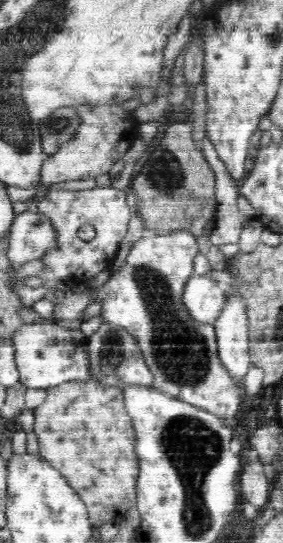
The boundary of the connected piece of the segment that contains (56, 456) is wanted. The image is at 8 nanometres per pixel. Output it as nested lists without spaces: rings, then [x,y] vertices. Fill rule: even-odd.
[[[71,379],[46,388],[46,399],[35,412],[34,432],[38,435],[39,454],[55,466],[69,482],[85,505],[91,526],[106,522],[120,523],[124,514],[136,506],[135,485],[138,479],[139,462],[133,449],[132,419],[125,411],[124,394],[119,388],[105,387],[95,380]]]

